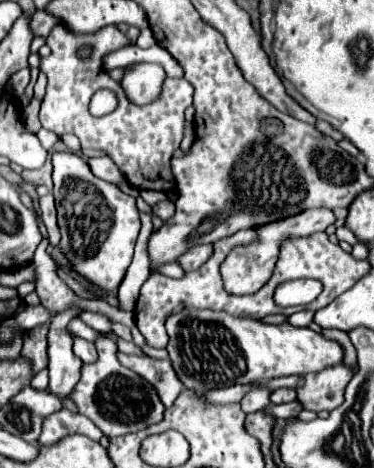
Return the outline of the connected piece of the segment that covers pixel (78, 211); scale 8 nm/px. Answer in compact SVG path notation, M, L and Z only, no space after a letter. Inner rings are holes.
M70 151L52 153L52 183L54 183L52 193L56 199L56 211L58 211L58 227L62 233L62 239L60 239L62 253L68 257L68 261L76 273L90 279L104 291L116 291L124 279L126 269L132 263L134 243L136 243L136 237L140 231L136 199L132 195L122 193L116 185L110 185L110 183L98 179L90 171L88 163L80 155L70 153ZM98 235L106 235L102 243L98 243Z

